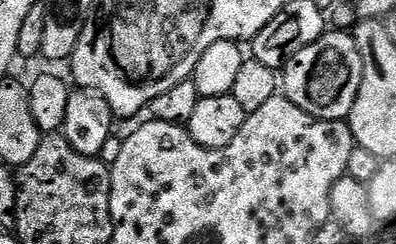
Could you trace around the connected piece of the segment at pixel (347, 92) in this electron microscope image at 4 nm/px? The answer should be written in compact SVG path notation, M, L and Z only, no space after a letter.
M330 30L312 46L304 46L284 66L280 88L286 99L296 102L300 110L321 120L346 120L356 102L362 81L362 59L353 35L346 30Z

